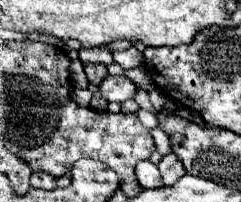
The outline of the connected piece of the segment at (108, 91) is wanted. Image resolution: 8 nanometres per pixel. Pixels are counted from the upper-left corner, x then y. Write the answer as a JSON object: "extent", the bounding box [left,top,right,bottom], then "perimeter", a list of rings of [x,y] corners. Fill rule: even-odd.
{"extent":[99,76,137,104],"perimeter":[[[107,76],[101,82],[99,92],[107,102],[119,102],[121,104],[121,102],[135,96],[137,86],[127,76]]]}

